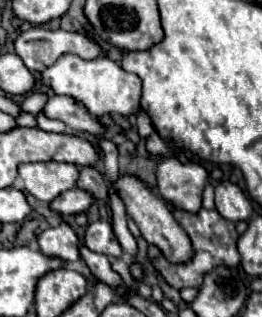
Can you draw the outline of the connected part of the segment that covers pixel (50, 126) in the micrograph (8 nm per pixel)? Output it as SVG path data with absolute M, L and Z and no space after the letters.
M44 112L38 114L38 128L46 130L46 132L66 132L66 124L64 122L58 122L58 120L52 120L48 118Z

